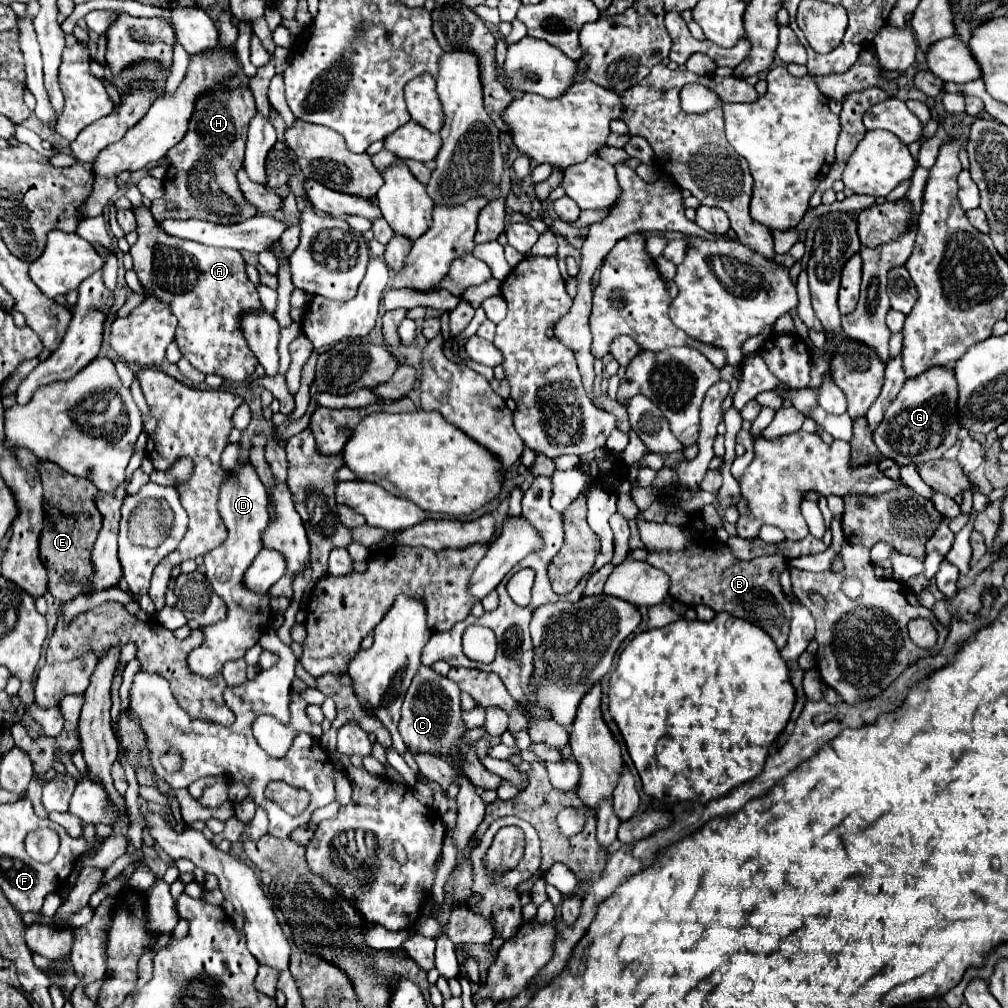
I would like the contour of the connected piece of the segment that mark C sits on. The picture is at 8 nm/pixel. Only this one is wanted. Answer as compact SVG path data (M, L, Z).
M422 665L408 687L408 693L402 703L402 717L400 717L400 735L410 749L412 755L416 753L432 753L436 757L458 761L466 777L476 787L496 789L500 787L502 779L496 773L490 773L478 759L474 743L464 743L462 737L466 735L468 727L462 721L462 707L460 707L460 687L452 683L452 679L438 675L432 667Z

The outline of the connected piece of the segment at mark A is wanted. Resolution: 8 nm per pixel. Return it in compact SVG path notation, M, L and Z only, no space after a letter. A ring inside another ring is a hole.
M144 205L134 209L134 213L138 219L138 241L130 247L130 255L144 293L132 291L116 311L116 317L128 317L148 297L164 299L178 319L174 343L192 367L204 375L214 373L228 381L244 381L250 377L258 361L246 345L240 321L246 311L262 309L262 303L256 285L246 275L242 253L166 235Z

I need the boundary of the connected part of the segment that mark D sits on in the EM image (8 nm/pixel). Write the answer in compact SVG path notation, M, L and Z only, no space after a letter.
M252 465L240 467L236 473L228 477L228 481L222 483L220 499L218 499L218 511L228 527L228 539L222 543L222 547L216 547L204 557L206 567L206 579L212 583L214 591L224 599L226 603L226 619L222 619L216 625L200 627L204 633L204 643L190 651L188 655L188 667L192 673L212 679L222 671L222 665L232 659L242 659L244 653L258 643L258 639L264 635L264 631L272 623L272 609L270 609L270 593L252 593L248 587L244 587L244 573L248 571L250 563L258 555L262 545L262 533L270 523L268 511L268 493L258 479Z

